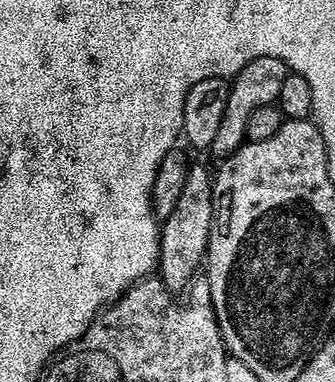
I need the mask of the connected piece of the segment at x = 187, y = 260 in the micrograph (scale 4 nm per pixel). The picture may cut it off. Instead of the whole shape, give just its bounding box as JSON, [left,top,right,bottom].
[158,168,214,291]

